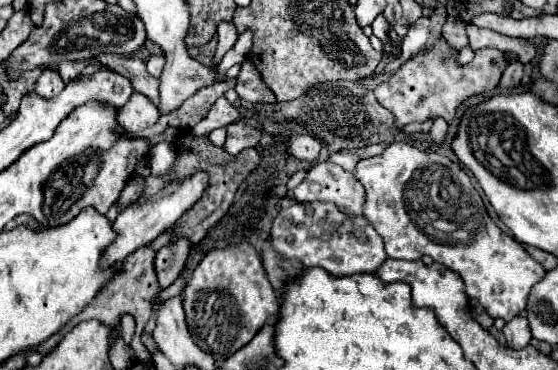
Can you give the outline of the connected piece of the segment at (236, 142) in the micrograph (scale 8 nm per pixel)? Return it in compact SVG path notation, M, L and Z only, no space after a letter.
M239 120L239 122L233 122L227 126L227 140L223 144L225 152L227 154L239 154L243 148L249 148L249 146L257 146L259 144L259 136L261 136L261 130L259 130L259 122L255 120Z

